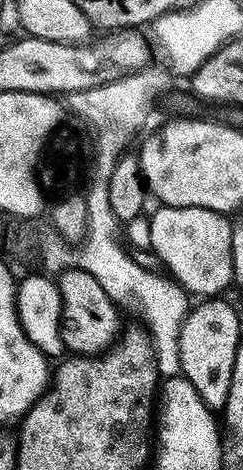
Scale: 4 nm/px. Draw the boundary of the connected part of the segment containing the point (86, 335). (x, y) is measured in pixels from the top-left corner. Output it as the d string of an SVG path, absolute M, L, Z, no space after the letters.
M78 269L67 270L60 270L57 275L57 284L63 302L61 337L64 348L71 355L100 355L121 334L120 308L112 303L109 293L105 293L105 289L101 289L101 285L97 281L97 277L93 277L93 273Z

